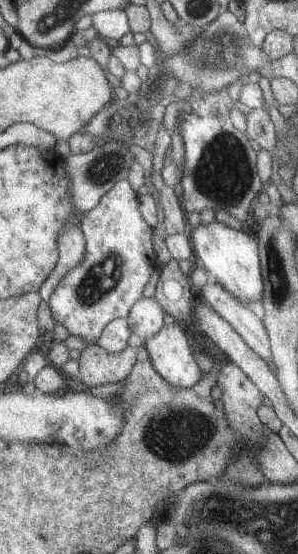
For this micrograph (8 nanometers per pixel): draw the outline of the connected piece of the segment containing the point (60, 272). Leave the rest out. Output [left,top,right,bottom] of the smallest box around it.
[38,224,86,302]

